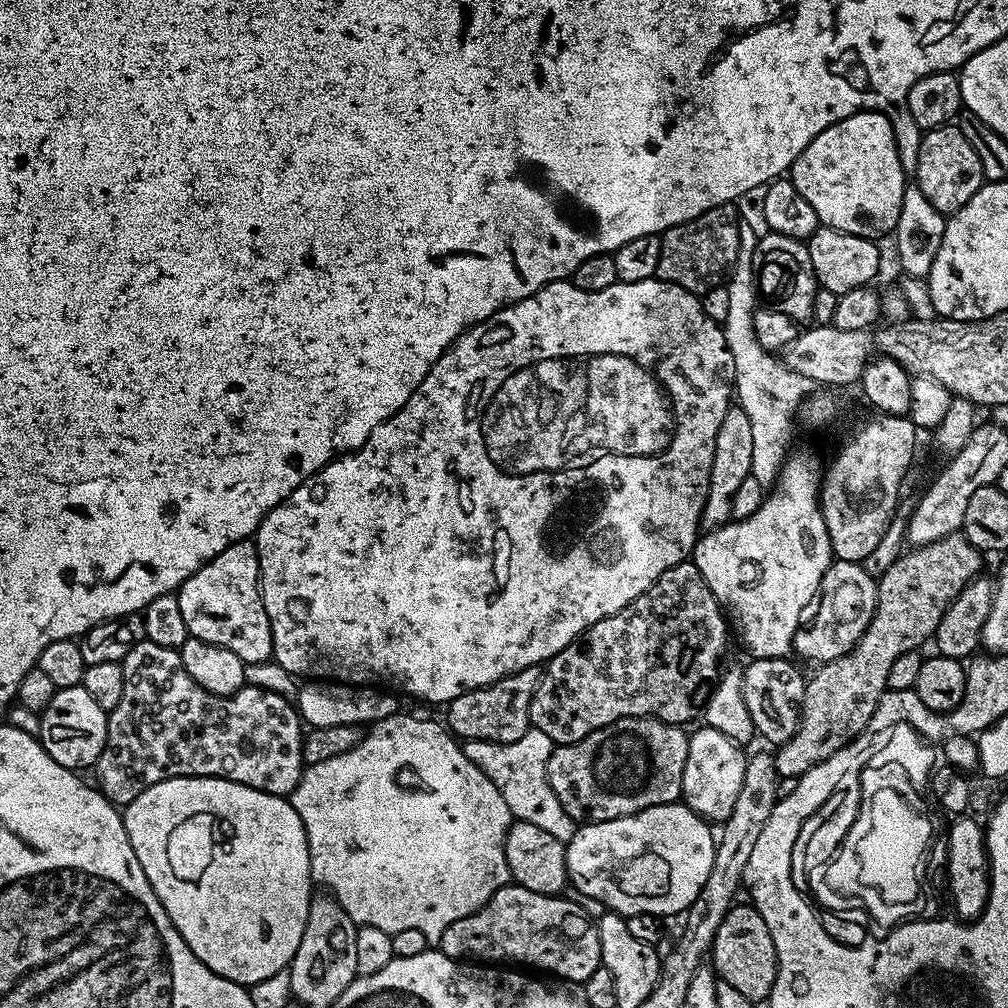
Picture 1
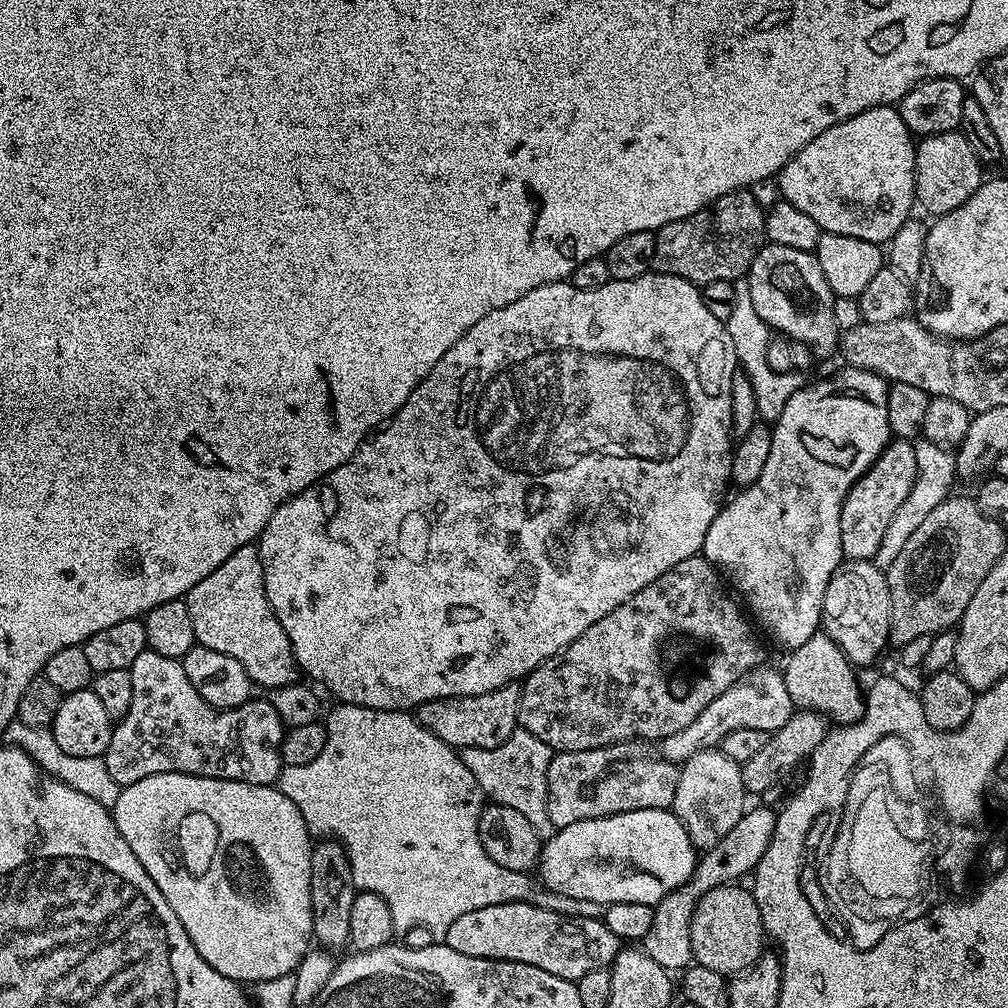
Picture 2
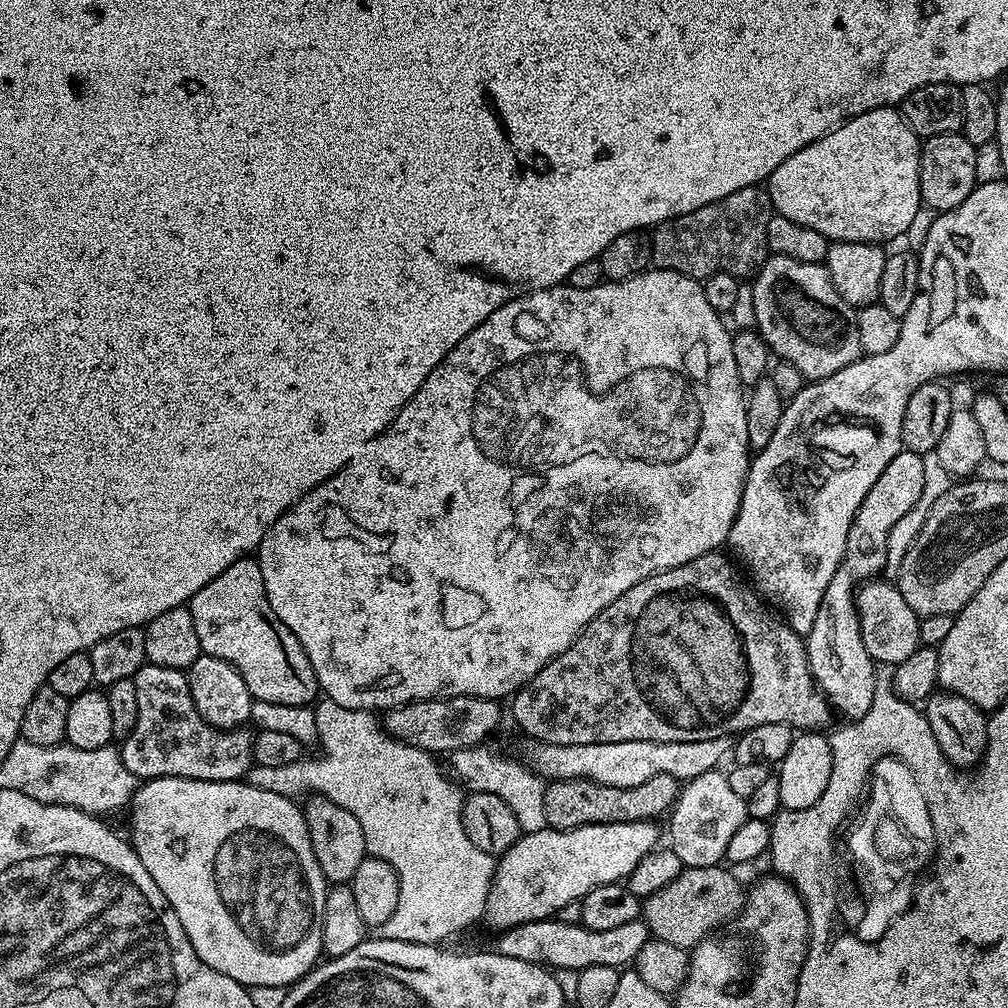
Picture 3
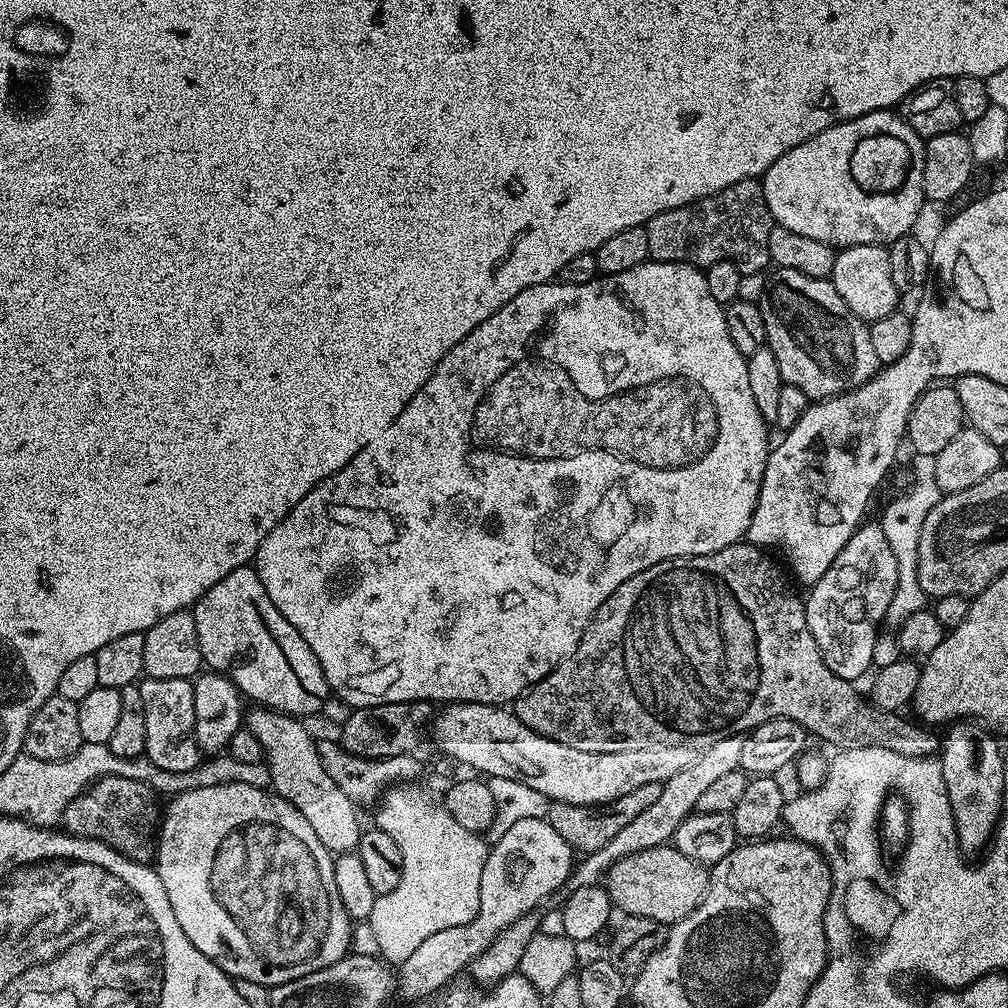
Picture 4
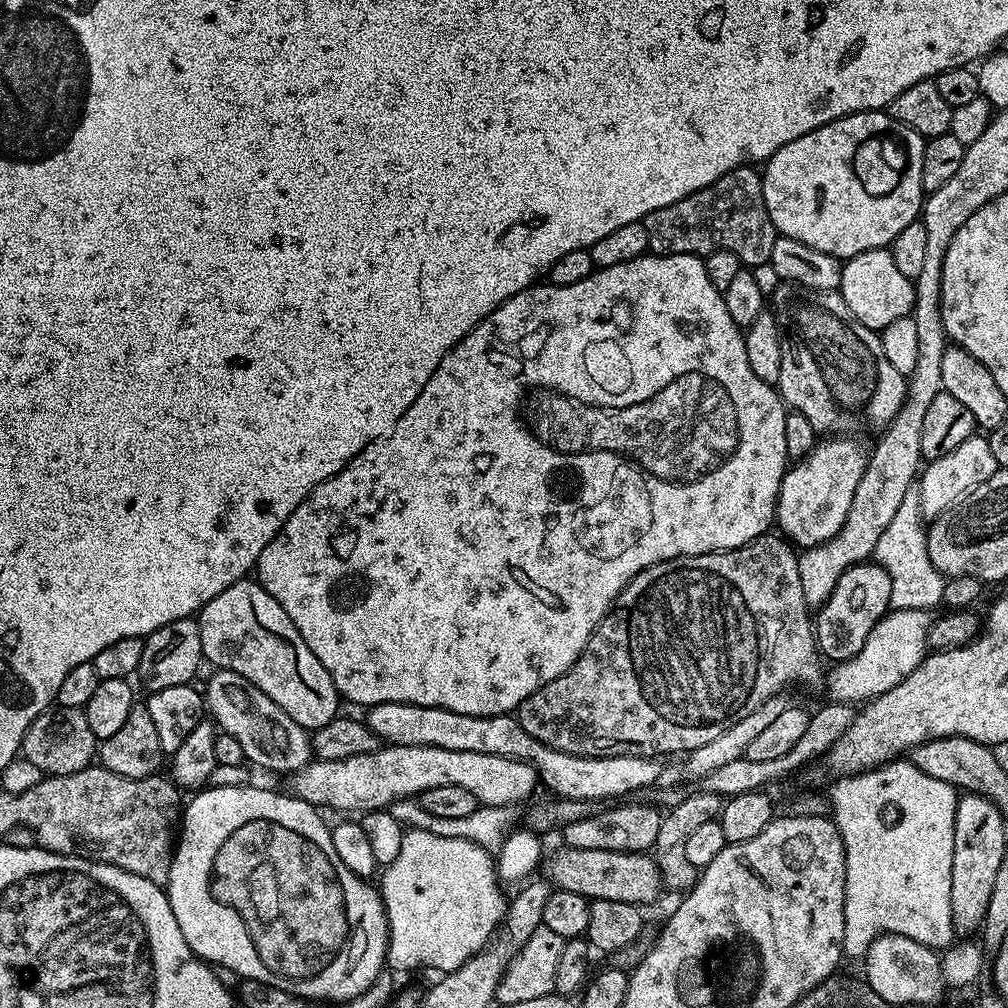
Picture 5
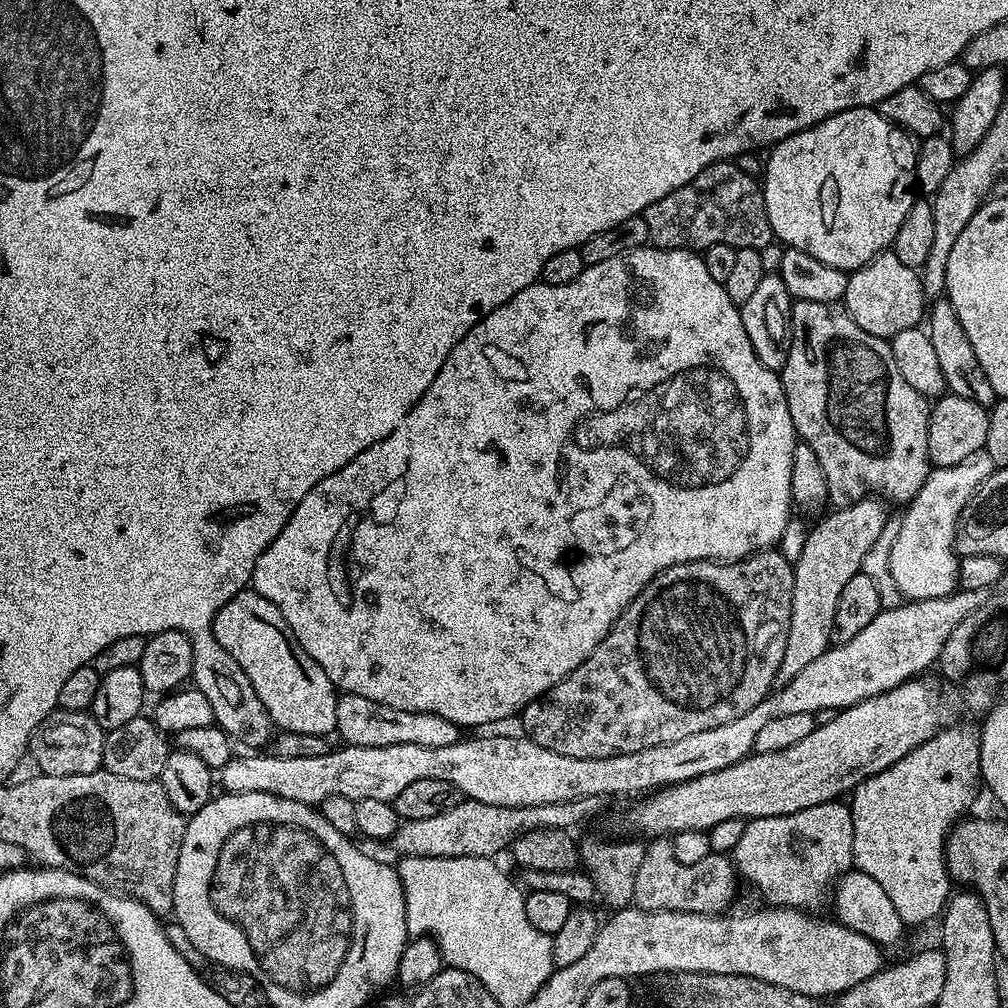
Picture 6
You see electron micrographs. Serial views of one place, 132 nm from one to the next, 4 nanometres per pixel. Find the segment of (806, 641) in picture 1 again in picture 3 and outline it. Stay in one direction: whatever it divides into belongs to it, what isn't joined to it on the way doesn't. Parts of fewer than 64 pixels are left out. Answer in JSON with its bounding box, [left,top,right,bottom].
[856,578,921,665]

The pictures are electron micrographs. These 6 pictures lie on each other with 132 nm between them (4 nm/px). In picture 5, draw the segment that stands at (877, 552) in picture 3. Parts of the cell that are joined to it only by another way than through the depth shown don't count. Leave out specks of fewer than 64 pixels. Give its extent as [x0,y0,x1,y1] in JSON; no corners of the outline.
[814,562,892,662]

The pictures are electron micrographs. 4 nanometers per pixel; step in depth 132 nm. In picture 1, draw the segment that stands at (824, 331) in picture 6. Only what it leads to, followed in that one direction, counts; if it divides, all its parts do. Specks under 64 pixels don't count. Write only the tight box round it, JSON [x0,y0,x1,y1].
[753,232,818,322]

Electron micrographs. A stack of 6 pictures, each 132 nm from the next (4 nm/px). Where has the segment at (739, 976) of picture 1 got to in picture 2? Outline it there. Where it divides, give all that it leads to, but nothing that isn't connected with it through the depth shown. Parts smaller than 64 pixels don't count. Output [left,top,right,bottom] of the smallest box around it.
[690,883,766,976]

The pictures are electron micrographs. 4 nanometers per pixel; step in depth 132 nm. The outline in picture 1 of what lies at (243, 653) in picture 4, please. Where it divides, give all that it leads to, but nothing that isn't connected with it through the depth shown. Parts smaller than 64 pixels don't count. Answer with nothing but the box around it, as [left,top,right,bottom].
[175,539,272,665]

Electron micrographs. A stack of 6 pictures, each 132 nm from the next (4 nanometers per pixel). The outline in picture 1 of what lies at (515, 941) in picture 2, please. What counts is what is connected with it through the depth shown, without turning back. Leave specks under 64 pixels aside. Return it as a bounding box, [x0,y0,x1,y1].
[438,882,602,982]

